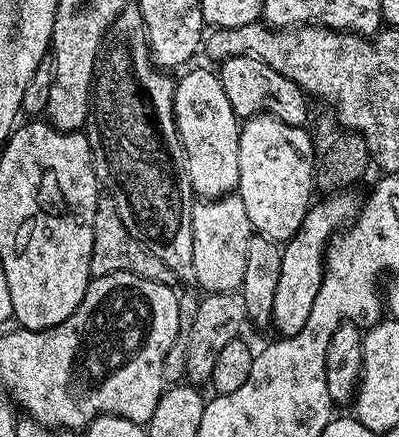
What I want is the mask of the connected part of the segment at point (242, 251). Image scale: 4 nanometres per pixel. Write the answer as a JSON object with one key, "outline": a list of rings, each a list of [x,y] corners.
{"outline":[[[230,194],[212,202],[201,202],[197,209],[192,209],[191,215],[195,246],[192,279],[196,287],[205,294],[238,291],[247,270],[249,239],[255,235],[240,195]]]}

